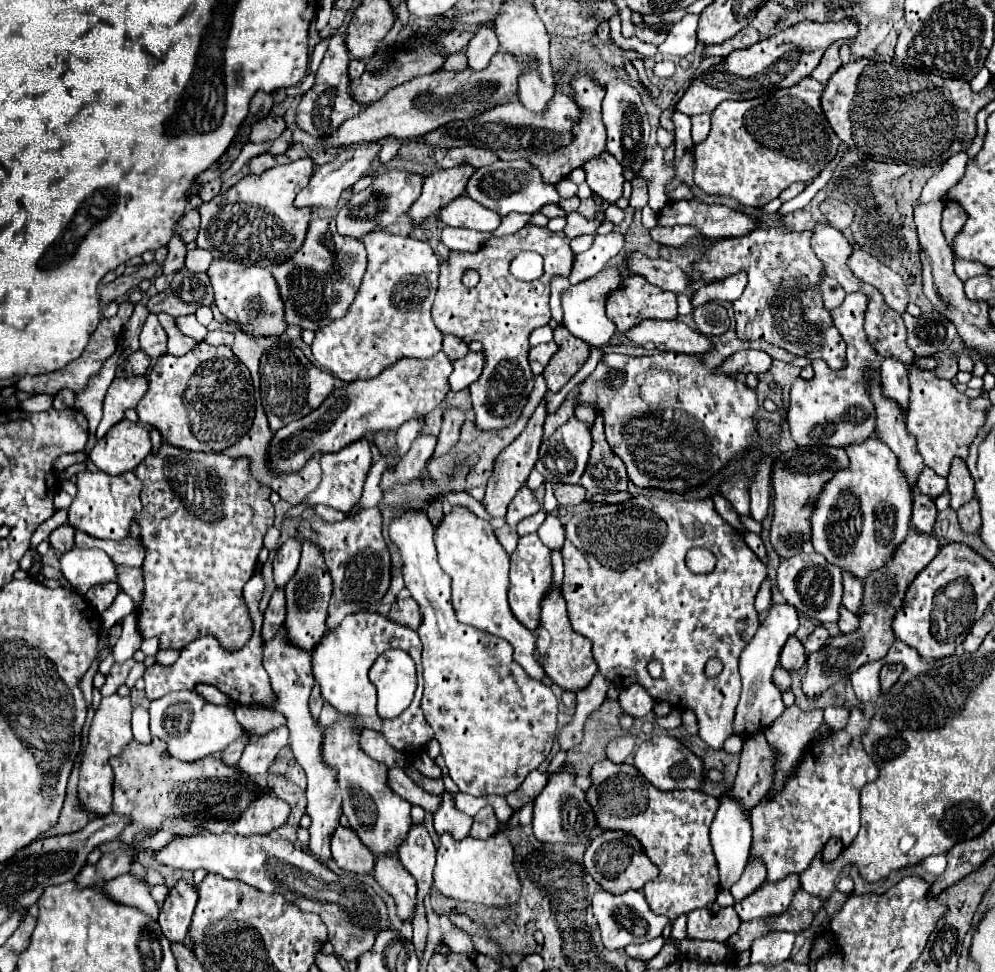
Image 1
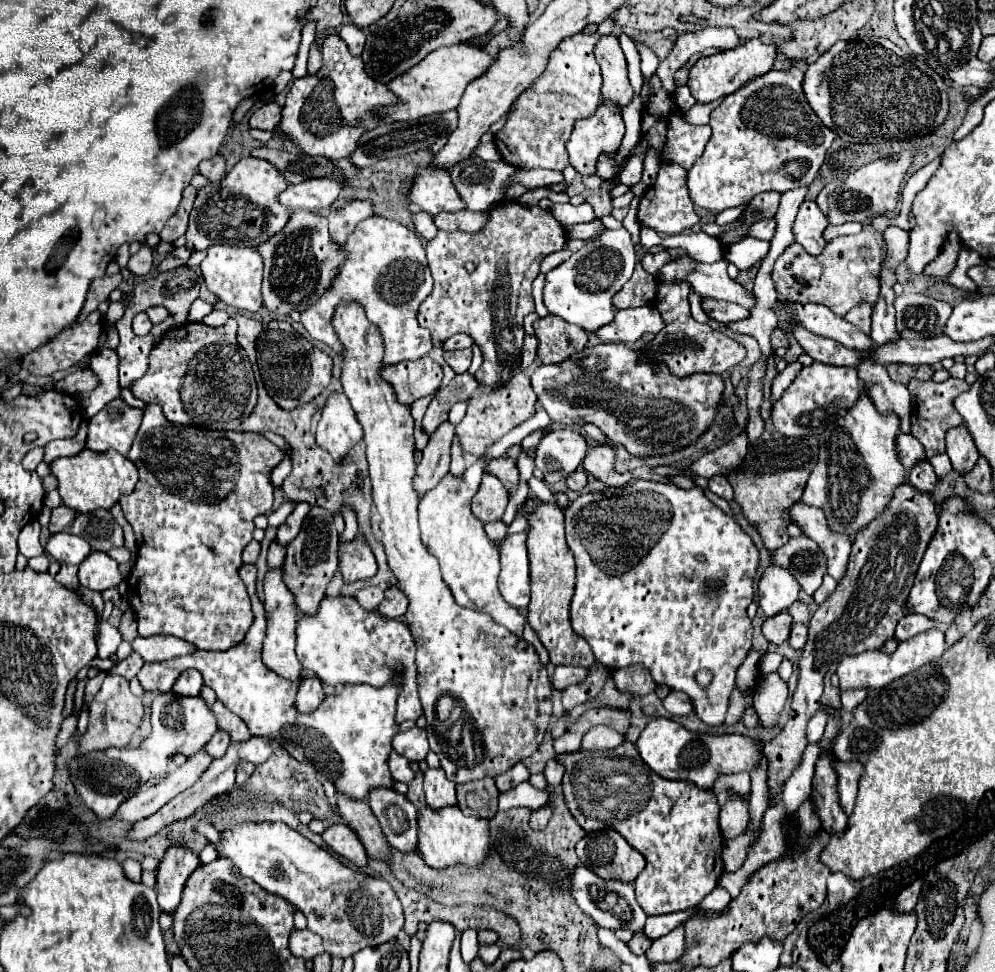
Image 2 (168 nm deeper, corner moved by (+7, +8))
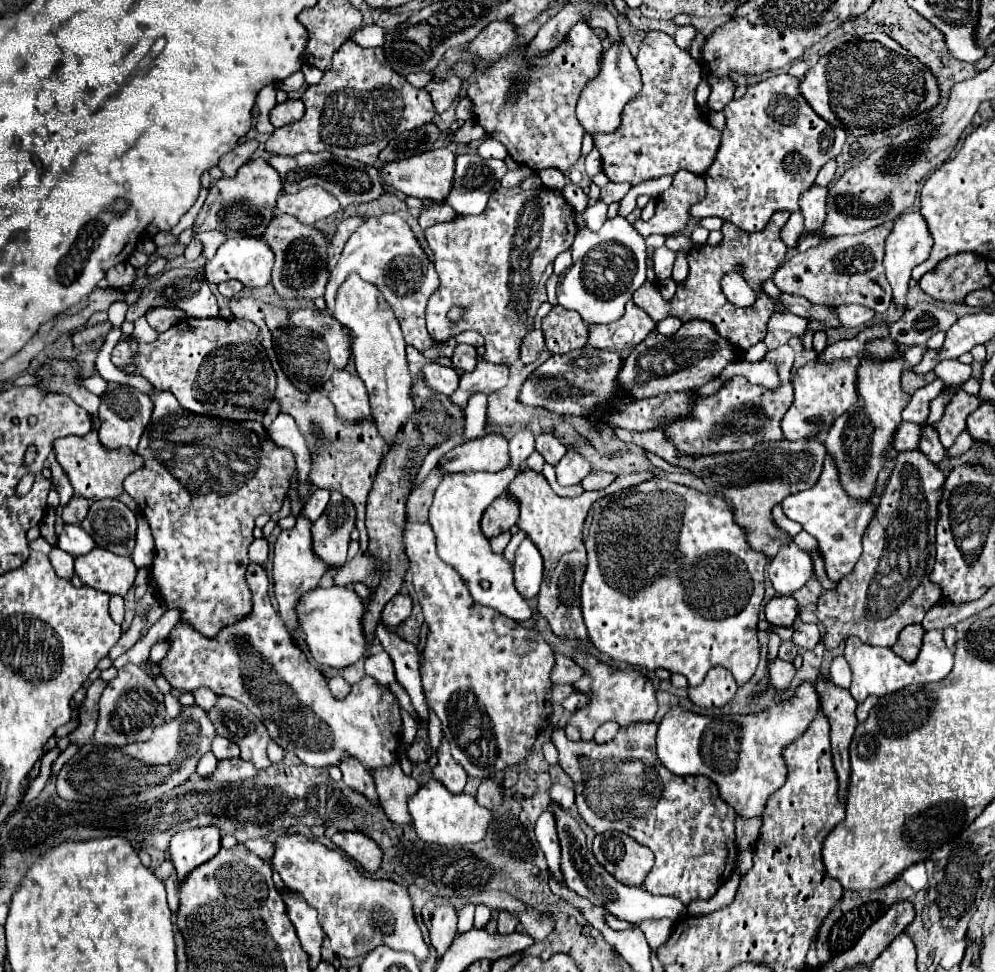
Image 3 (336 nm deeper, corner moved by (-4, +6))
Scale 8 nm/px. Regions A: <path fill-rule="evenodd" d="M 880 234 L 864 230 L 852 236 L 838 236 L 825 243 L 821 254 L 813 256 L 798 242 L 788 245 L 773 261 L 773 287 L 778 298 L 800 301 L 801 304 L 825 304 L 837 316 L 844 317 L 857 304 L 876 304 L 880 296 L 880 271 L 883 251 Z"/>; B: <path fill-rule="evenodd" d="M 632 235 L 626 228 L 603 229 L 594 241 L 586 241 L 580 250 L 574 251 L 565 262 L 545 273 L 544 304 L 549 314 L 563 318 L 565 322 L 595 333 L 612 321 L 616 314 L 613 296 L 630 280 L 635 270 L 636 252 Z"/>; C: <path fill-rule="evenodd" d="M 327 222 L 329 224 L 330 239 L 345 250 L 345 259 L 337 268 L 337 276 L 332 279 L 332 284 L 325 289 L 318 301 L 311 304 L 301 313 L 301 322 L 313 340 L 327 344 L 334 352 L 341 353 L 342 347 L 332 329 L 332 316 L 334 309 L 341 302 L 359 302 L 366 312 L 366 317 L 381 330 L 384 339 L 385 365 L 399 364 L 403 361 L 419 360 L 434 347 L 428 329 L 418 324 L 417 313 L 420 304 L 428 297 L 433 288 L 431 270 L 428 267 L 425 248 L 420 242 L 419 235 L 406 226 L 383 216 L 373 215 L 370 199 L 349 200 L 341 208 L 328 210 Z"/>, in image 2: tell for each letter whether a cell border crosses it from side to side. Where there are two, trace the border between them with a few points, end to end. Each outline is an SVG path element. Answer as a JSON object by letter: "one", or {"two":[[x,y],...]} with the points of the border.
{"A":"one","B":"one","C":{"two":[[372,215],[366,217],[347,235],[342,246]]}}

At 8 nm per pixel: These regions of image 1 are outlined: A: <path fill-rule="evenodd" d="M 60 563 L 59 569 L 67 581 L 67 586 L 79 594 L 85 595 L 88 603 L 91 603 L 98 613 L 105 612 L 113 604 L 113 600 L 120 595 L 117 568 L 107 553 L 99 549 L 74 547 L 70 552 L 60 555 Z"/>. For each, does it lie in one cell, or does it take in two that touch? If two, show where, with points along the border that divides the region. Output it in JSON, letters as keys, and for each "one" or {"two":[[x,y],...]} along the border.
{"A":{"two":[[117,583],[97,584],[83,594]]}}

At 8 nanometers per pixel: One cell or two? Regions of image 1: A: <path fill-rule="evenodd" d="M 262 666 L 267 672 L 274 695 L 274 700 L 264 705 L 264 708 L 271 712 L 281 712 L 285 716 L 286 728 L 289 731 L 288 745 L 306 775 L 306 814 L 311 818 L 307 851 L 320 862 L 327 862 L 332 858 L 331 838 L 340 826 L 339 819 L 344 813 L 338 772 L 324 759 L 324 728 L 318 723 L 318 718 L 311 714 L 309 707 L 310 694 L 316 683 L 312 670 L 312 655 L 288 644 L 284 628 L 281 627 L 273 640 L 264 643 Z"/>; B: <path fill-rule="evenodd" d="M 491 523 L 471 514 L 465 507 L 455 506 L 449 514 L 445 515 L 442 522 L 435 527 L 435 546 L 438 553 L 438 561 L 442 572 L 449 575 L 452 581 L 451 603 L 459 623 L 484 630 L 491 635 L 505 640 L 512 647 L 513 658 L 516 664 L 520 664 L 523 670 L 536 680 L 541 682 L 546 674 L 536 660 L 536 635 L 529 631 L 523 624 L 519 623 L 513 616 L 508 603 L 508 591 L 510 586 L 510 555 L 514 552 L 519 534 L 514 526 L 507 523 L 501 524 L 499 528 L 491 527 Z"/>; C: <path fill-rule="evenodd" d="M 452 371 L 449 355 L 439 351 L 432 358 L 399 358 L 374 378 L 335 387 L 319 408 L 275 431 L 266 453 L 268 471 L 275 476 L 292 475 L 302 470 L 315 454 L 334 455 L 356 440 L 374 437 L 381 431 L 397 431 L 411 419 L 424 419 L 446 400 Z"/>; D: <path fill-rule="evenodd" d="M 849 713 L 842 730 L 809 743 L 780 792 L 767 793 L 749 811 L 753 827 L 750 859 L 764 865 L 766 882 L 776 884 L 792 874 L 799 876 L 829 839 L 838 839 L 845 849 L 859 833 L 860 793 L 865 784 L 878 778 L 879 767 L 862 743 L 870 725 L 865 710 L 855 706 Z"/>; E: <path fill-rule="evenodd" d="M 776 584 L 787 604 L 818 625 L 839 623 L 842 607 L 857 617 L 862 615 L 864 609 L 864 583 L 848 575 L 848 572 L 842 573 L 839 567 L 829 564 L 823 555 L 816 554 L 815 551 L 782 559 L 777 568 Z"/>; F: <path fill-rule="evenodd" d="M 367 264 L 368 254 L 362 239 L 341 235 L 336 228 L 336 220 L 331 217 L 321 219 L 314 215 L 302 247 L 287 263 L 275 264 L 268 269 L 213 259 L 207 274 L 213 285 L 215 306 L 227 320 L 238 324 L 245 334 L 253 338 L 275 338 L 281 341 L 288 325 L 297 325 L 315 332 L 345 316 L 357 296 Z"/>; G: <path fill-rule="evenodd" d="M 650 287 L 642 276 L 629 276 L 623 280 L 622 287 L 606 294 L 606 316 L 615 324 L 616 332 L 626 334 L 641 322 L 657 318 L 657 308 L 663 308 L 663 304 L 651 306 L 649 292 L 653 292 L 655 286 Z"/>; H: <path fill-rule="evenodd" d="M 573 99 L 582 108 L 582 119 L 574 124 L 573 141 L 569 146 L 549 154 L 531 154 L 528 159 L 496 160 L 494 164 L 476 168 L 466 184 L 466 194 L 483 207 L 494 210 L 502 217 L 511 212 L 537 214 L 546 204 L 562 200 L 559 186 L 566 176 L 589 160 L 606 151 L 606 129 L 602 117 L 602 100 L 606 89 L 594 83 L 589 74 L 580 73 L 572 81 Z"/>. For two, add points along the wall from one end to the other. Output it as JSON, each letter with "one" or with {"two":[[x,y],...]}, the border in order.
{"A":"one","B":{"two":[[494,530],[496,540],[509,555]]},"C":"one","D":"one","E":{"two":[[842,573],[843,590],[842,606]]},"F":{"two":[[270,269],[282,299],[285,318],[288,324]]},"G":"one","H":{"two":[[527,159],[540,171],[540,176],[544,180],[559,184]]}}

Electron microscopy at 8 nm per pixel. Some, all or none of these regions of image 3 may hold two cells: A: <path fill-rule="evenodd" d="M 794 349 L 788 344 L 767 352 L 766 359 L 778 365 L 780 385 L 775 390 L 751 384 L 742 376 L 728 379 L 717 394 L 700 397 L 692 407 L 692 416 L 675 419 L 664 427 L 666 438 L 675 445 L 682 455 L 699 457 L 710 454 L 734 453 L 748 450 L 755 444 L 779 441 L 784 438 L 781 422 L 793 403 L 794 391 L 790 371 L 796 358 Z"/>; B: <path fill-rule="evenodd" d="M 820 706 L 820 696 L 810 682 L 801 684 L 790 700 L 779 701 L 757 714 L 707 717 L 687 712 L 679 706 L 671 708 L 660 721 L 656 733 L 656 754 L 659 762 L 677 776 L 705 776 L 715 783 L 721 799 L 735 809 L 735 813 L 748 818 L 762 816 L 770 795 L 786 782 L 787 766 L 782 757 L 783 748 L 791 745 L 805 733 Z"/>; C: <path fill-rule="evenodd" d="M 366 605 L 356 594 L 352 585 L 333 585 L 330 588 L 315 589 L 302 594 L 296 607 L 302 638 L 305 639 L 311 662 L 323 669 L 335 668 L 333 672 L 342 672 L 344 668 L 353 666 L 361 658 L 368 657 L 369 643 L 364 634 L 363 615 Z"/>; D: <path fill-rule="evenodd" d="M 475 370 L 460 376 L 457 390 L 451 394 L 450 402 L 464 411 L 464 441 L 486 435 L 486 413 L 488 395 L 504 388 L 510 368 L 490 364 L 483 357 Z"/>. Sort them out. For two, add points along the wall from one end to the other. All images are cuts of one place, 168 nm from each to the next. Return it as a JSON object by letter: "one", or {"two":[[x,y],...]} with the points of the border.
{"A":"one","B":"one","C":"one","D":{"two":[[487,395],[476,392],[467,401],[464,410]]}}

